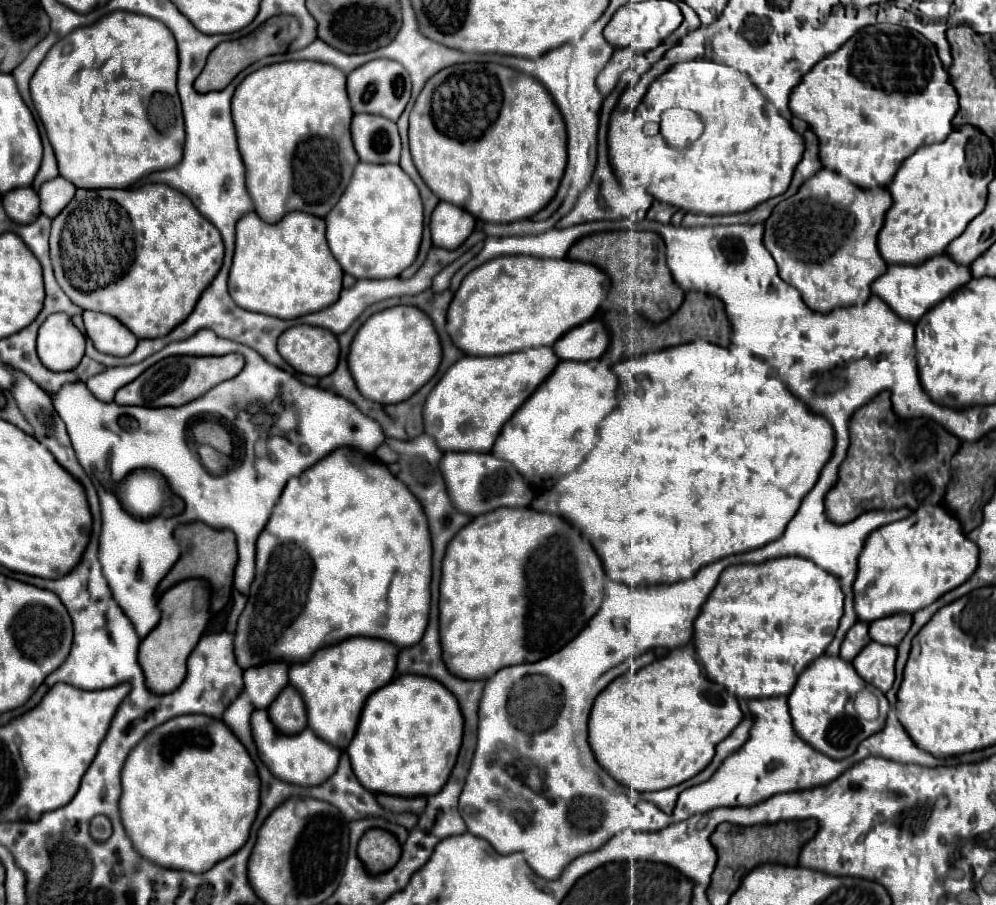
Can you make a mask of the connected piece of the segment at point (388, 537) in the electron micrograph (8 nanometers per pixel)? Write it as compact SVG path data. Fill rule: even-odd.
M339 448L321 458L317 464L307 468L303 474L291 478L281 494L279 504L273 508L273 514L261 532L257 540L257 576L251 586L249 602L239 618L237 632L235 632L235 658L237 664L245 670L251 666L259 666L271 660L283 660L289 664L305 662L309 660L319 648L325 648L329 644L337 644L337 640L353 638L353 636L371 636L371 638L383 638L399 648L413 646L421 640L421 634L425 632L429 610L431 610L431 558L433 558L433 546L429 536L429 522L423 512L421 502L389 472L389 468L379 462L377 458L371 458L371 454L353 450L353 448Z

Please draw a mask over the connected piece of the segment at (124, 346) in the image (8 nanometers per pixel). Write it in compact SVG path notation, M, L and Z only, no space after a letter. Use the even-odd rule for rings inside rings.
M83 312L85 332L93 340L95 348L103 354L125 356L131 354L137 346L135 334L123 326L117 318L101 312Z

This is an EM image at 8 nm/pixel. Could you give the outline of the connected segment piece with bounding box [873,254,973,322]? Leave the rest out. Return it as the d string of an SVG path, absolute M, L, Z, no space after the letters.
M937 254L923 264L917 266L889 266L887 272L873 282L873 294L881 296L889 304L889 308L909 322L917 322L929 308L933 308L937 302L945 300L953 290L961 288L965 282L969 282L971 268L965 264L957 264L949 254Z

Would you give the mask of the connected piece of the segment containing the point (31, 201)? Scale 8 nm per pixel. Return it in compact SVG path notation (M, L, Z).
M33 188L11 190L9 194L3 196L3 206L5 206L5 212L9 214L9 218L15 222L21 222L21 224L29 224L29 222L37 220L37 216L41 214L39 196Z

